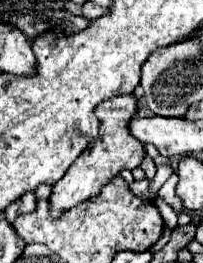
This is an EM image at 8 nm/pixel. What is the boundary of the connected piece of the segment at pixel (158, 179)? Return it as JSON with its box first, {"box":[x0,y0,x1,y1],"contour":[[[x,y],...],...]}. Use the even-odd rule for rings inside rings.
{"box":[150,164,173,197],"contour":[[[170,164],[157,166],[156,174],[150,184],[150,192],[156,197],[158,190],[164,182],[173,174],[173,169]]]}

